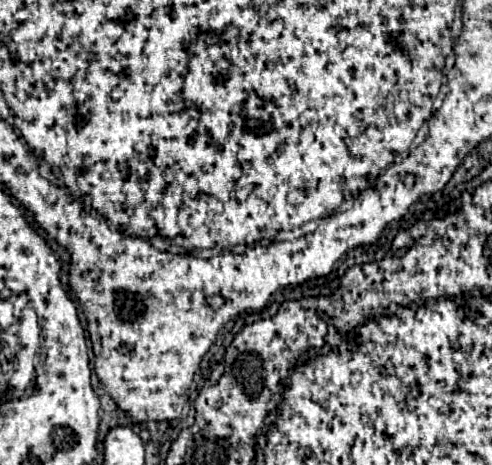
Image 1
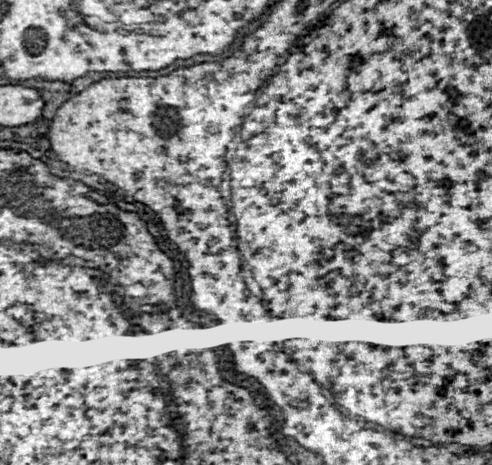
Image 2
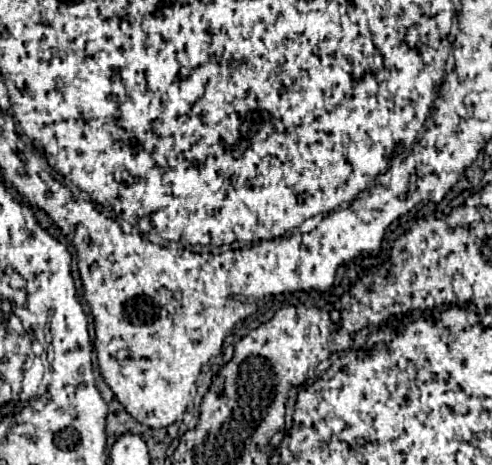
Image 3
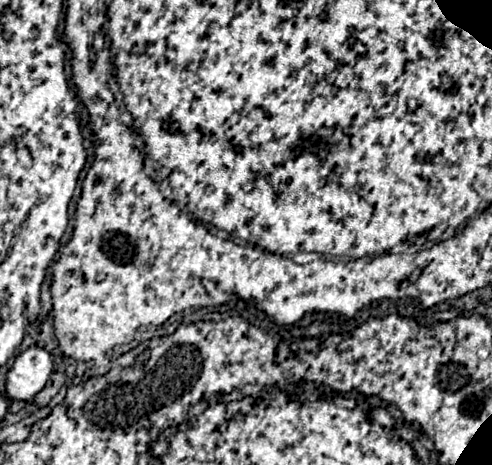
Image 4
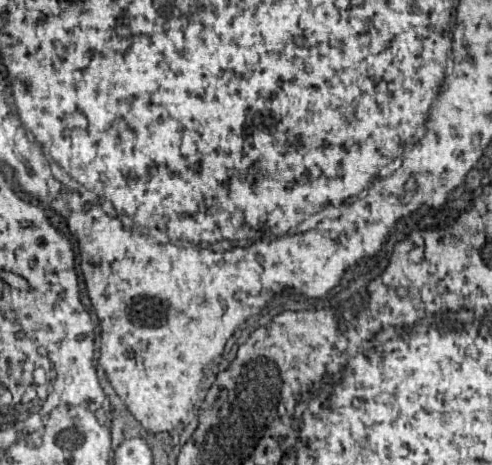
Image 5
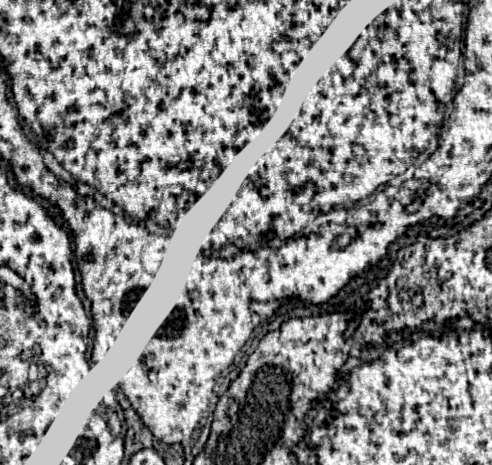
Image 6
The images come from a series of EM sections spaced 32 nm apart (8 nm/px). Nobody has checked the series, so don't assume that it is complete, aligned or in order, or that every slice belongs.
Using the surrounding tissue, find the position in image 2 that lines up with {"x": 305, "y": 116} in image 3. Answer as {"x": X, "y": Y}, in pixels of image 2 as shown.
{"x": 362, "y": 279}

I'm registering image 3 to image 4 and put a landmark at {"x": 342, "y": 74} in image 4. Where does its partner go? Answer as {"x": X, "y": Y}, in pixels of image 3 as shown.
{"x": 247, "y": 47}

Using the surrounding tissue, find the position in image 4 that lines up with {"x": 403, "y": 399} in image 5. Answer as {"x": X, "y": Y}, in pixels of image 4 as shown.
{"x": 296, "y": 456}

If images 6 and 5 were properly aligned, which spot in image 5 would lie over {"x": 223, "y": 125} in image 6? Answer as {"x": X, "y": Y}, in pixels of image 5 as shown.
{"x": 230, "y": 131}

